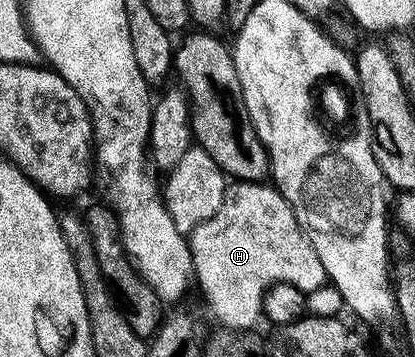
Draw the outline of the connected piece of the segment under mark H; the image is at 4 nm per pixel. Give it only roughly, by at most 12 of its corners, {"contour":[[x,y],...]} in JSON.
{"contour":[[234,182],[188,236],[222,327],[327,276],[276,186]]}

